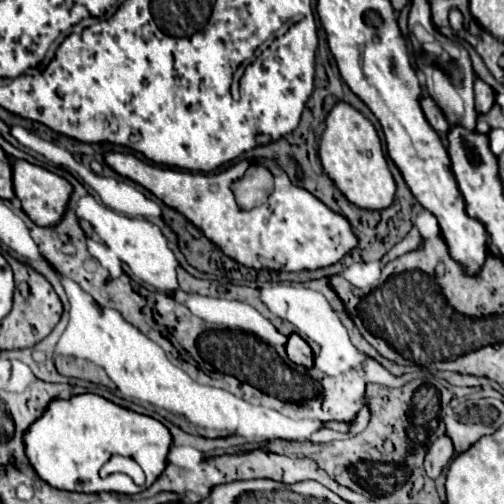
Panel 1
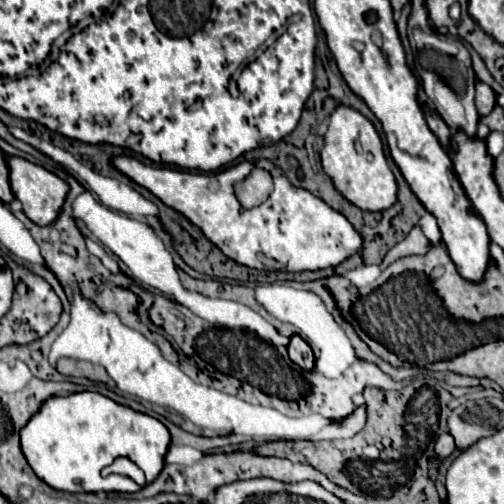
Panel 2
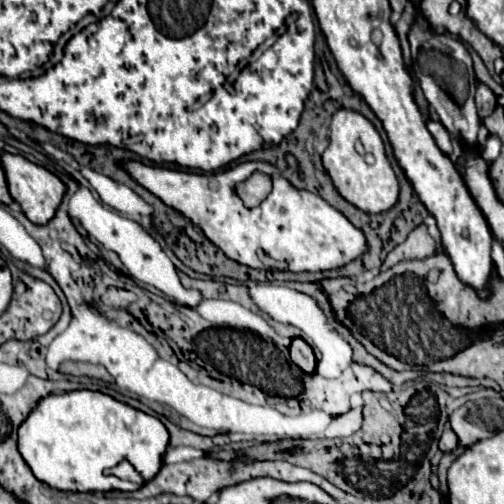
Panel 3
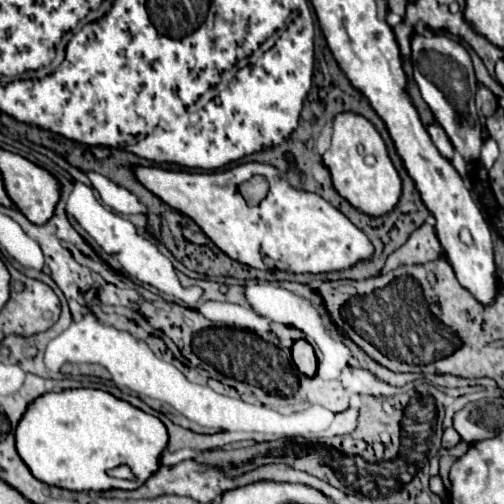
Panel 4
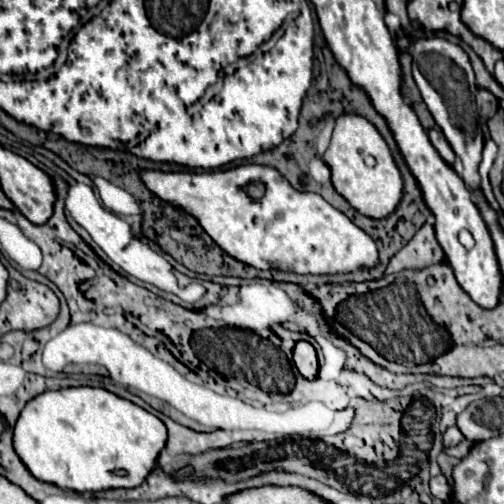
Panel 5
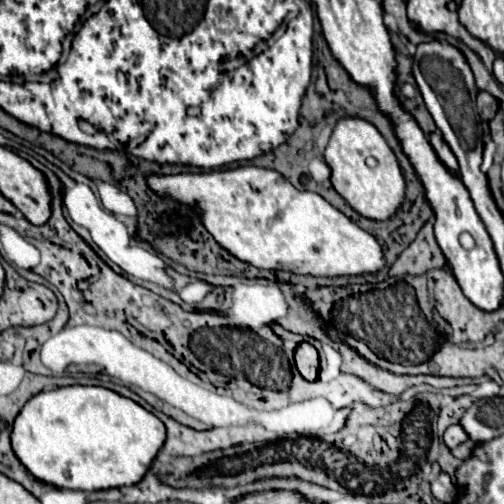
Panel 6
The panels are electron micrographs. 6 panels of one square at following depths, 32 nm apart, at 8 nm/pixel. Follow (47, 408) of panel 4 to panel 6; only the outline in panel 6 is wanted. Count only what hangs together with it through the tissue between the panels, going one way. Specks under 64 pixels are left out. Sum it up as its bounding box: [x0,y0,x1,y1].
[10,386,164,492]

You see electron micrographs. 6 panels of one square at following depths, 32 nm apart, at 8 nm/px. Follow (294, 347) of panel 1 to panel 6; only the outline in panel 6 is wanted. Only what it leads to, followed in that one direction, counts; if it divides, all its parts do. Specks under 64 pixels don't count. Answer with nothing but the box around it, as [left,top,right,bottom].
[296,344,320,380]

